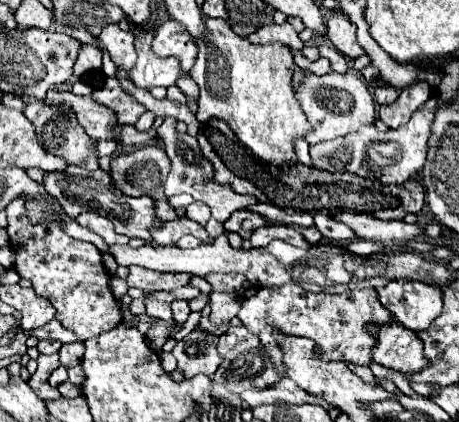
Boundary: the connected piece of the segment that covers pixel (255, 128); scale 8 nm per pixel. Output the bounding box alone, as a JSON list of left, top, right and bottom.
[190,19,310,163]

